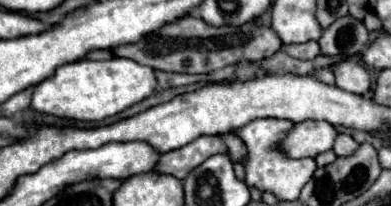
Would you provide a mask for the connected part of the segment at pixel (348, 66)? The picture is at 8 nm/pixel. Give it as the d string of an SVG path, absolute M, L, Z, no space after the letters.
M343 59L343 61L335 63L331 69L335 73L339 89L357 93L357 95L363 95L369 91L369 85L371 85L369 73L361 63L357 63L353 59Z

